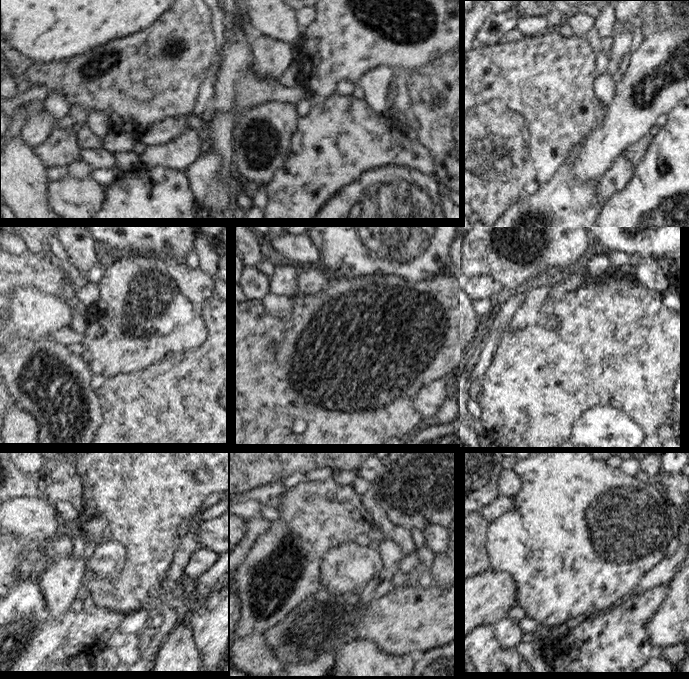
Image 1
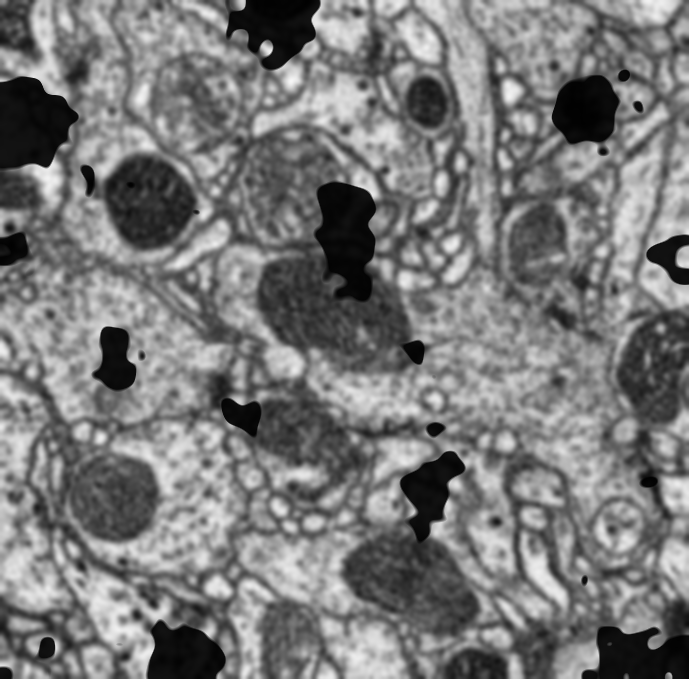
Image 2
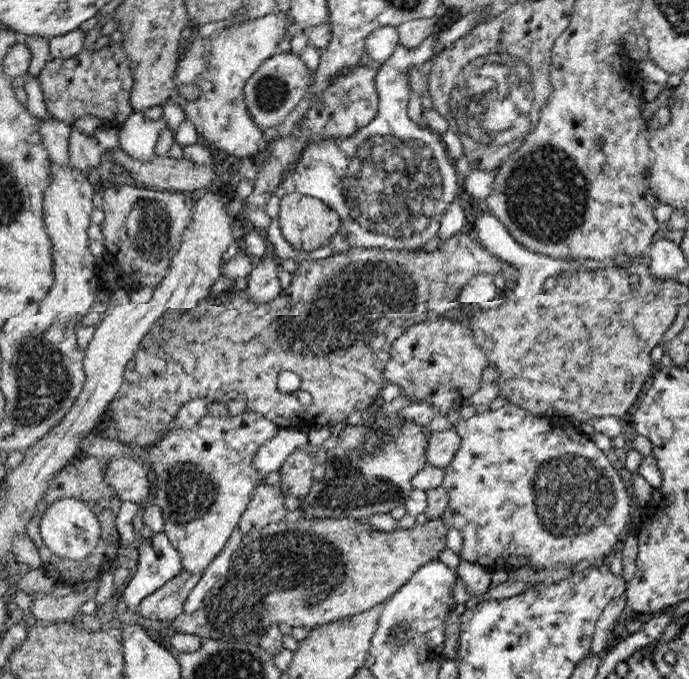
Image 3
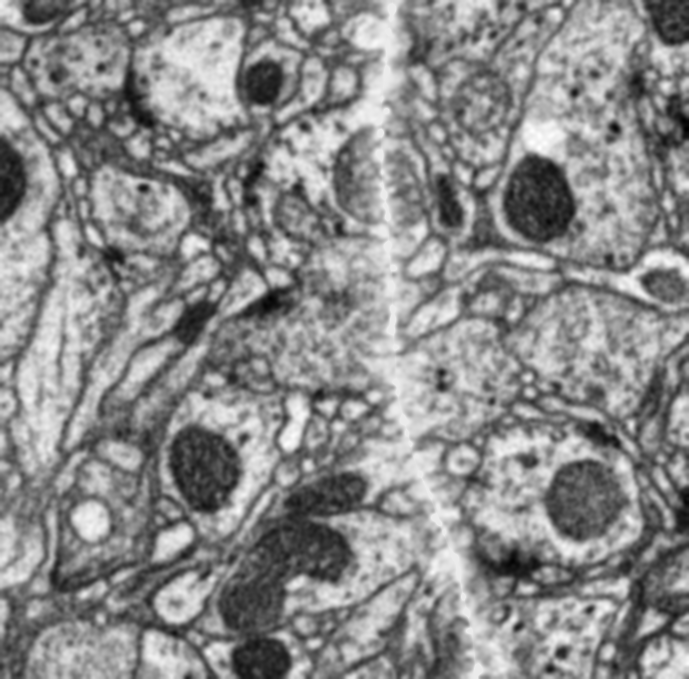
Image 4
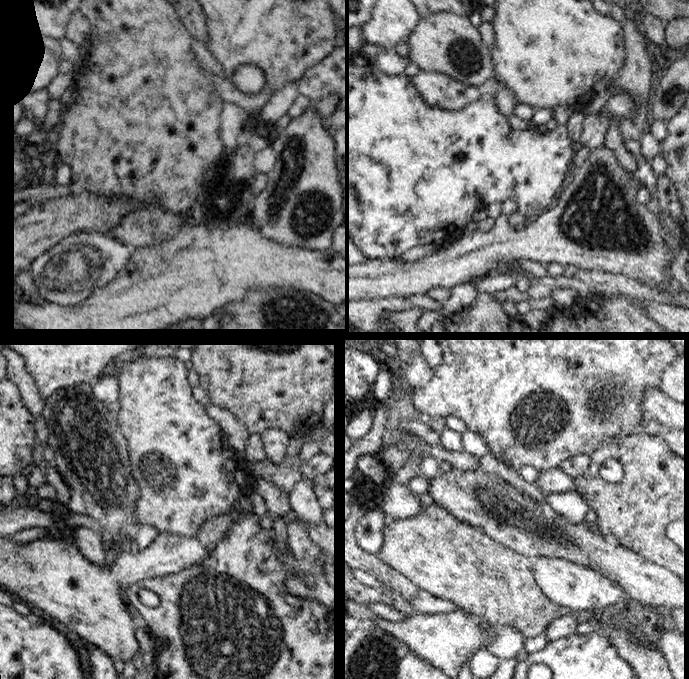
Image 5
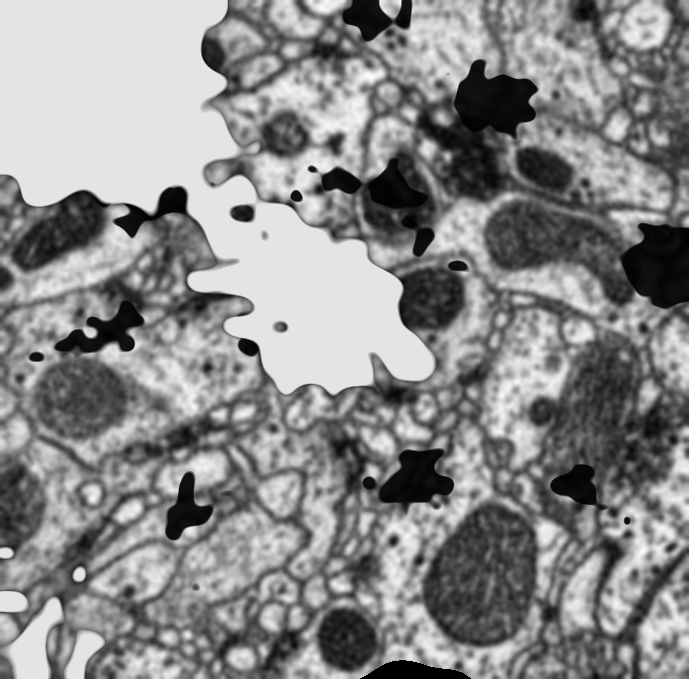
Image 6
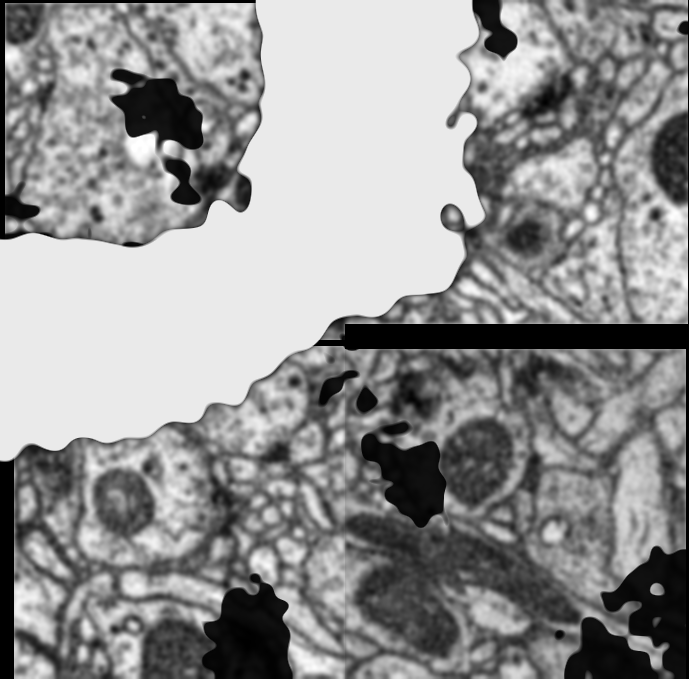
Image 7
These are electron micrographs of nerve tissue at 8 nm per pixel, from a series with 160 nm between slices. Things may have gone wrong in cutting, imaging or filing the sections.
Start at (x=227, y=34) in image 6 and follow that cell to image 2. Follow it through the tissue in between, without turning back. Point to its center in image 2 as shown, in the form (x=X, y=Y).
(x=426, y=103)

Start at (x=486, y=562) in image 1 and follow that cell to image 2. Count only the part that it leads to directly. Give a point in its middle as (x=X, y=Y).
(x=259, y=519)

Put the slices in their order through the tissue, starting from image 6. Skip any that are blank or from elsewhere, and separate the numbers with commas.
6, 5, 7, 4, 3, 2, 1

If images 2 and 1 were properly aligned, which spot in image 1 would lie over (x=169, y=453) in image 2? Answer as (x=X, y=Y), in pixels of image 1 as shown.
(x=566, y=481)

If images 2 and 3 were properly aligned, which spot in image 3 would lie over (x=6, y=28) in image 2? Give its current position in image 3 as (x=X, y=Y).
(x=683, y=26)

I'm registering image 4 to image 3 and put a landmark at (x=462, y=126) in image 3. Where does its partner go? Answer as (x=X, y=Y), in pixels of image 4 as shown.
(x=449, y=136)

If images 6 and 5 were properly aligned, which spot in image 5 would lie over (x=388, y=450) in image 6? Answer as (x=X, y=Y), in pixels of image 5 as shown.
(x=305, y=484)

